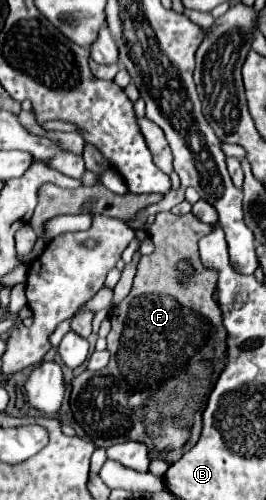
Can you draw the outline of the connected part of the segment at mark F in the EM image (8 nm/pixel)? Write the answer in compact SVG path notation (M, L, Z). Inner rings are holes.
M171 211L159 213L153 225L149 227L149 237L155 241L155 251L147 257L141 257L131 293L123 299L121 305L117 305L111 311L111 331L107 335L107 349L111 353L109 365L97 373L83 371L71 383L73 391L69 403L73 417L87 433L87 437L95 443L95 447L107 449L111 445L119 445L125 441L139 441L145 443L153 455L160 451L159 459L163 459L163 453L168 453L164 460L171 464L179 460L199 440L203 427L202 415L207 407L209 393L213 391L215 381L227 363L227 343L225 343L227 331L221 321L219 303L213 299L218 272L214 269L205 269L199 261L197 251L197 241L211 231L213 225L199 221L195 215L177 217ZM183 259L193 267L193 273L180 284L177 264ZM185 375L187 375L187 389L183 389L181 385L185 381L183 379Z

